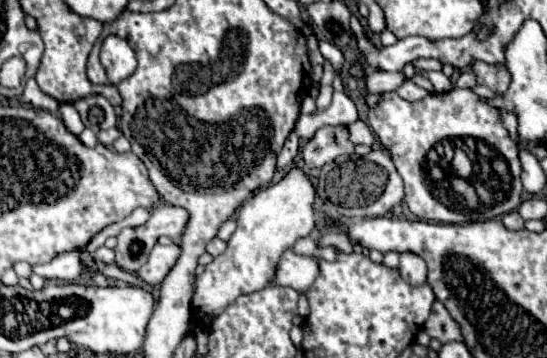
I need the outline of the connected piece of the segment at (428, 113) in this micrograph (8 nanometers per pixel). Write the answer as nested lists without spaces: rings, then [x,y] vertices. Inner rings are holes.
[[[453,88],[445,94],[429,94],[423,100],[407,102],[397,92],[381,94],[375,108],[369,110],[369,126],[373,128],[375,136],[379,138],[385,152],[393,158],[399,176],[405,182],[405,204],[409,210],[425,222],[473,222],[473,220],[491,220],[499,214],[507,214],[521,204],[521,160],[515,148],[515,142],[509,138],[507,130],[499,122],[499,110],[479,102],[479,96],[471,90]],[[441,138],[475,138],[491,146],[493,150],[501,150],[501,158],[505,158],[507,172],[505,172],[505,196],[495,196],[495,204],[489,206],[485,212],[469,212],[461,214],[457,210],[449,210],[443,202],[437,202],[429,190],[425,190],[425,154],[441,142]]]

